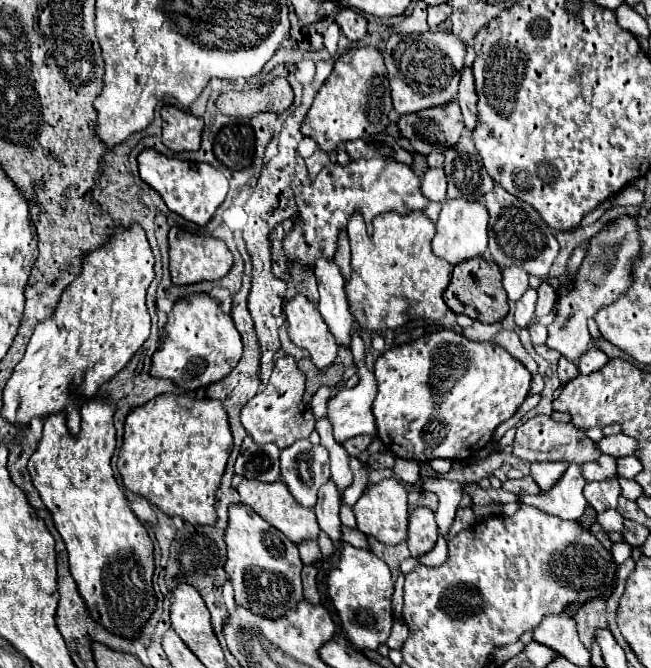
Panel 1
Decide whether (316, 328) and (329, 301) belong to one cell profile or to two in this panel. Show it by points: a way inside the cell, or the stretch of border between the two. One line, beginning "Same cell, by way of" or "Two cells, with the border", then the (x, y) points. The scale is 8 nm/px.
Two cells, with the border (317, 304), (320, 315), (324, 318), (326, 325), (328, 325), (332, 335), (337, 339), (337, 344), (339, 344)

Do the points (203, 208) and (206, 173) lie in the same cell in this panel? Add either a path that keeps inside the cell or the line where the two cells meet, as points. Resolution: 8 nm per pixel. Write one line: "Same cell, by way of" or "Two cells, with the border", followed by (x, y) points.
Same cell, by way of (202, 207), (206, 201)

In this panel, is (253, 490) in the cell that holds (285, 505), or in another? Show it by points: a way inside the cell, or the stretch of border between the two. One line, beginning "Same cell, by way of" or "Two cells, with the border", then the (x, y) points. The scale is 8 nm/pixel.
Same cell, by way of (271, 497)

